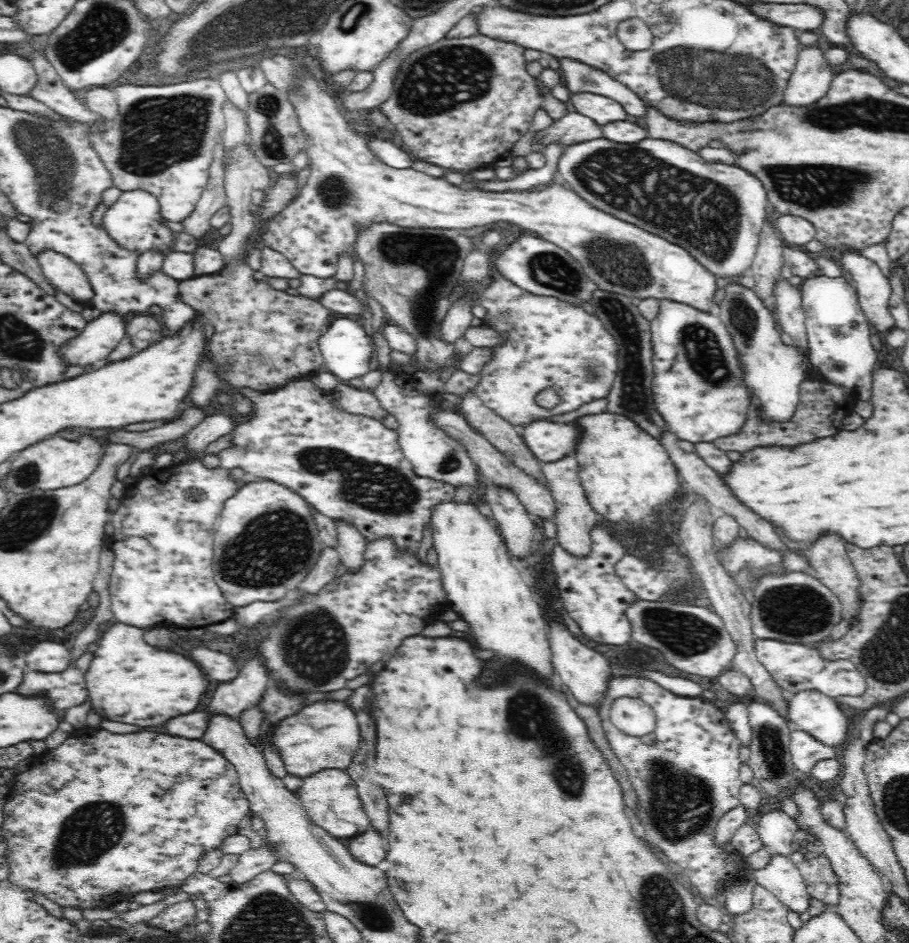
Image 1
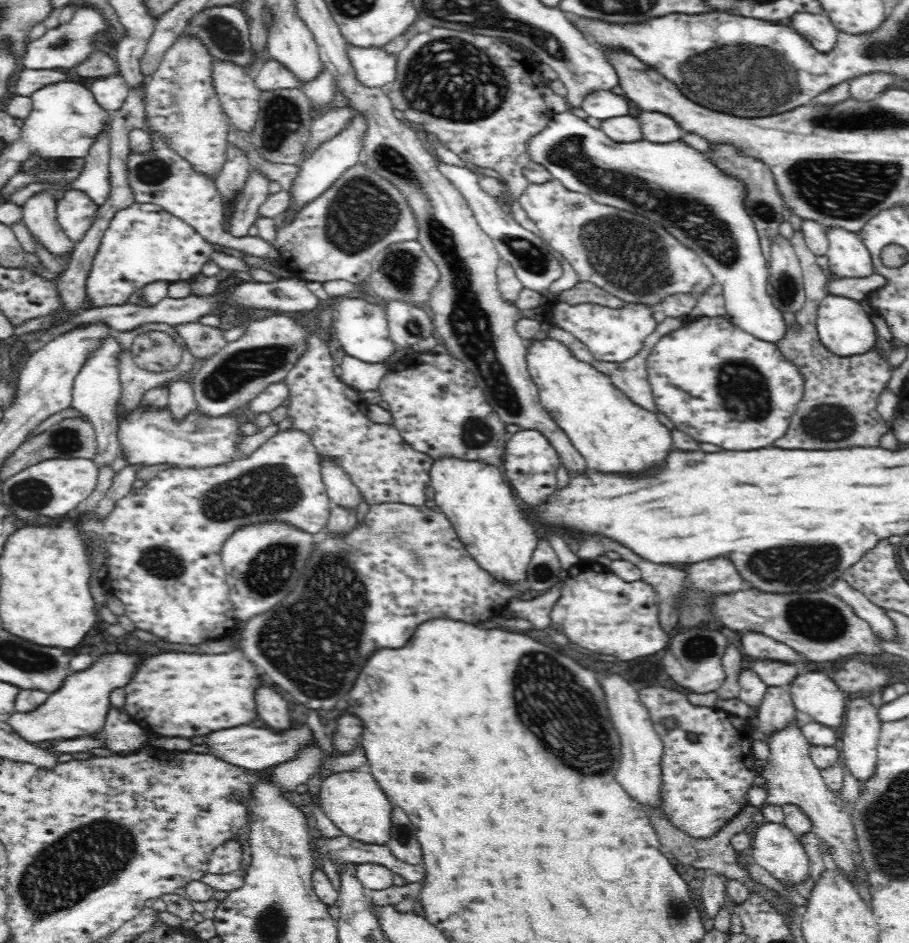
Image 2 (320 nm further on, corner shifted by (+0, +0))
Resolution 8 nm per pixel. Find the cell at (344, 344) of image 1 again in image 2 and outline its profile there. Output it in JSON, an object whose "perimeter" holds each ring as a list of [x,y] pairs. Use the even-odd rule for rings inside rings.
{"perimeter":[[[342,297],[337,308],[338,314],[335,314],[334,330],[336,330],[338,342],[342,344],[346,354],[372,365],[384,363],[388,356],[394,354],[397,346],[393,343],[387,330],[389,326],[387,325],[385,309],[378,305],[370,304],[370,302],[362,300],[362,298],[346,297]]]}

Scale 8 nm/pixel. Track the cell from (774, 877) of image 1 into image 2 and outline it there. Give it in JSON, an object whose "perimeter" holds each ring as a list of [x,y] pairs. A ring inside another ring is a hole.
{"perimeter":[[[764,822],[754,834],[749,853],[776,880],[800,884],[810,876],[810,857],[799,836],[783,823]]]}

